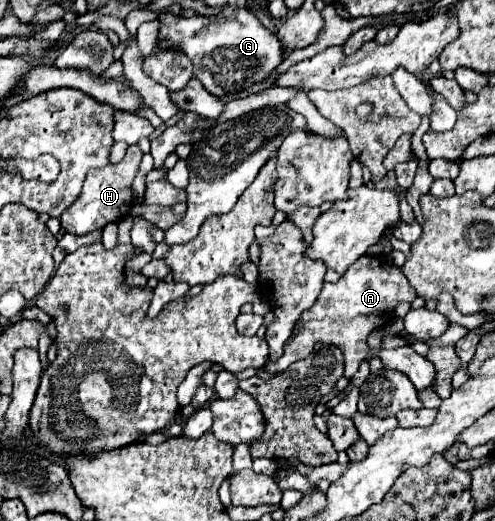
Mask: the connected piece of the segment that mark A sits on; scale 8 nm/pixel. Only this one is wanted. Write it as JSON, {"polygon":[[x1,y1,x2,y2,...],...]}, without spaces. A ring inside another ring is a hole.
{"polygon":[[363,255,363,257,359,257,359,261,355,261,355,265,351,265,347,269,347,273,339,279,339,283,323,285,321,295,317,297,313,307,307,309,303,313,303,319,295,325,293,337,287,339,283,355,277,359,269,359,263,367,263,371,281,373,291,363,305,359,313,351,315,343,323,341,323,343,331,343,331,345,337,345,343,349,345,377,351,379,355,375,355,371,359,369,359,365,363,363,363,359,367,357,369,333,377,327,383,327,387,321,391,321,395,317,393,309,399,301,411,303,415,297,417,297,415,289,411,289,407,277,403,275,403,271,399,267,395,267,387,259]]}

